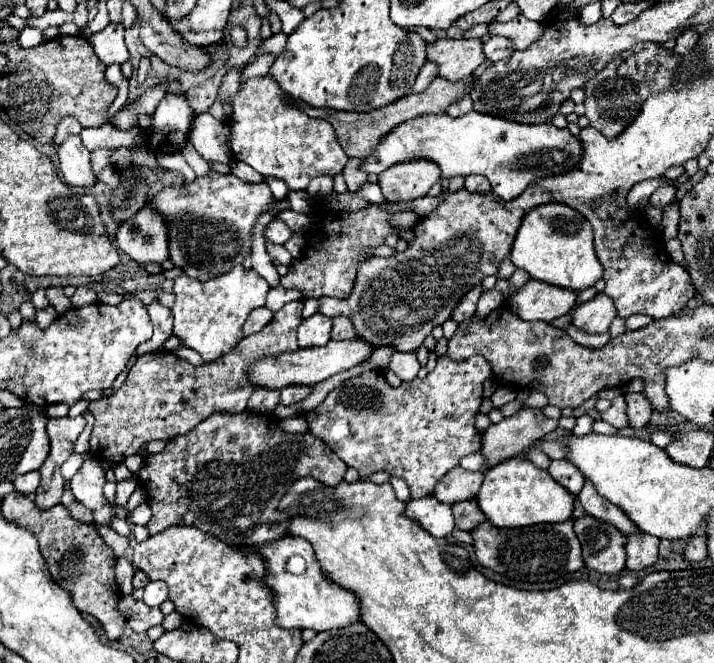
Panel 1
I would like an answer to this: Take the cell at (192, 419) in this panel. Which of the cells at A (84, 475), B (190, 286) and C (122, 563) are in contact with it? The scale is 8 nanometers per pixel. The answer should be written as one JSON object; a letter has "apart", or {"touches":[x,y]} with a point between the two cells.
{"A":{"touches":[94,457]},"B":{"touches":[226,353]},"C":"apart"}

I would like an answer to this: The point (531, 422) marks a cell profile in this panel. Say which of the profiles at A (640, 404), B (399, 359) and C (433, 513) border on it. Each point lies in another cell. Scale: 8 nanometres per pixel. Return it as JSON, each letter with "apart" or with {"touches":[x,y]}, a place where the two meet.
{"A":"apart","B":"apart","C":"apart"}

